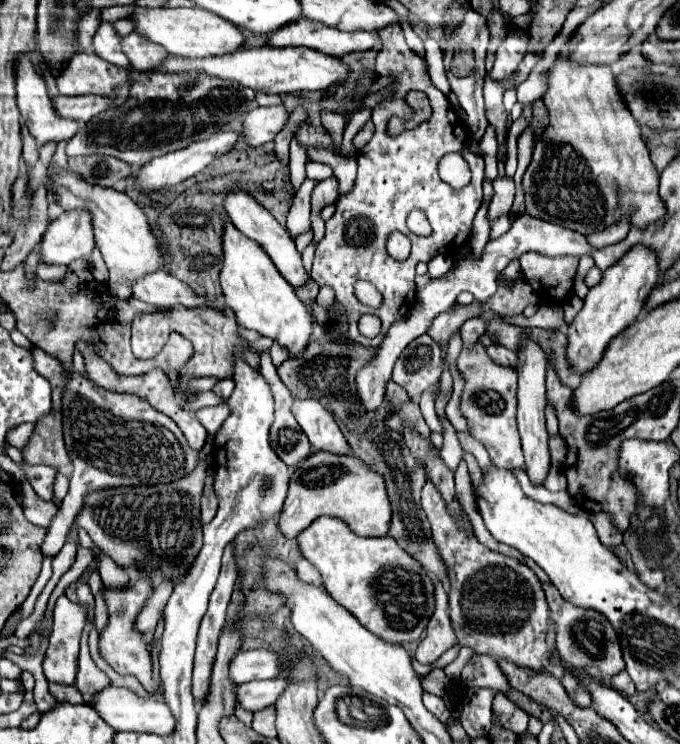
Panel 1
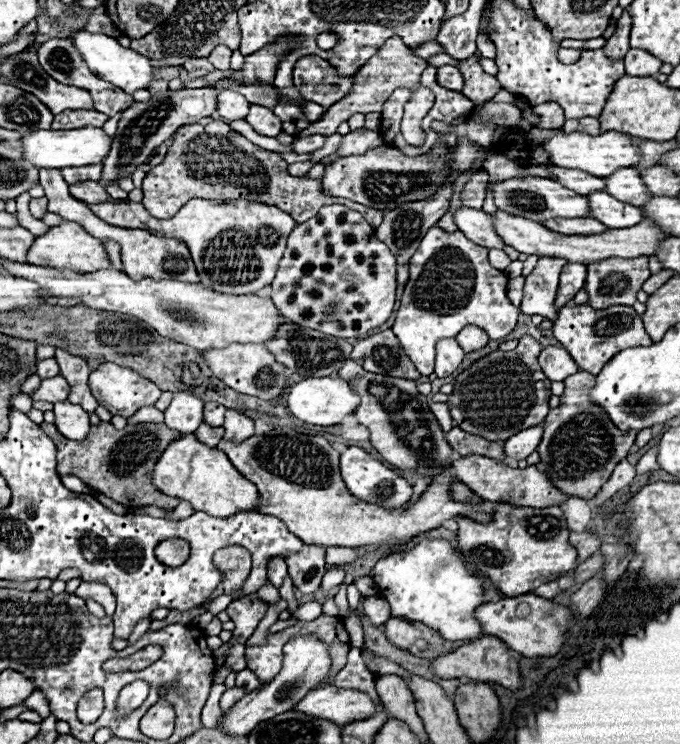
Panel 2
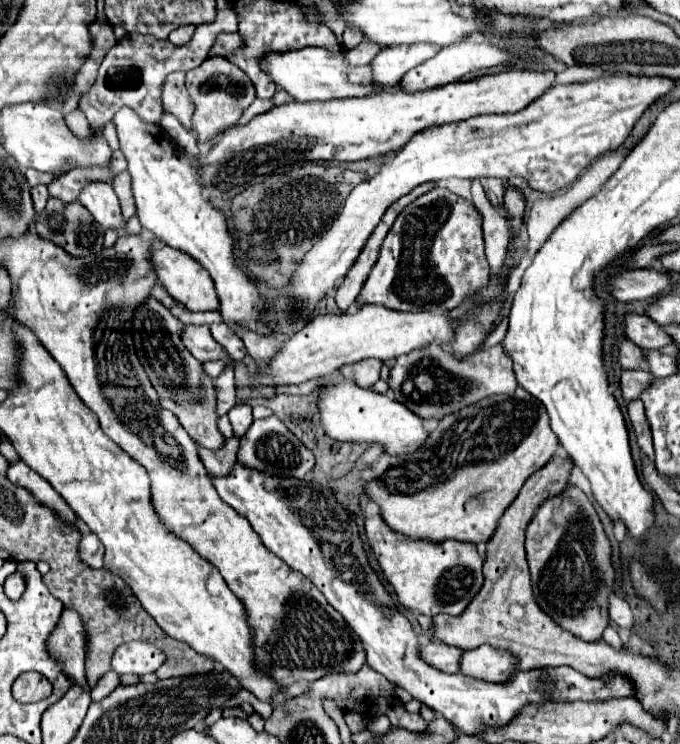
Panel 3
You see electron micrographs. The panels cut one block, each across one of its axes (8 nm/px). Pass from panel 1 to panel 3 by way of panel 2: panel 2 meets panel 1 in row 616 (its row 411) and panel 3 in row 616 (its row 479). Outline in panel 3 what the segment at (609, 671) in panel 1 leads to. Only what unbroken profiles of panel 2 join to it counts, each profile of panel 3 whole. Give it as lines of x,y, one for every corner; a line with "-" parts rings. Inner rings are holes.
568,484
558,496
552,496
540,504
536,516
532,516
526,528
526,554
532,574
532,588
538,606
560,624
560,628
572,632
580,640
596,642
608,628
608,596
614,592
616,570
612,566
612,546
606,538
602,522
592,506
592,500
574,484

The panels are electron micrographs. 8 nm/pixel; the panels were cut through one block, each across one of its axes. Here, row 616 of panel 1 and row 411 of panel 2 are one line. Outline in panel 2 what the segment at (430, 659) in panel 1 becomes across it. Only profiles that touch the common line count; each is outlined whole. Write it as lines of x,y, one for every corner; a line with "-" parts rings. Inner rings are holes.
432,402
432,404
430,404
430,410
432,410
432,414
436,416
436,420
438,420
438,424
440,424
440,428
442,428
444,432
452,430
452,418
450,418
450,408
448,408
448,404
444,404
444,402

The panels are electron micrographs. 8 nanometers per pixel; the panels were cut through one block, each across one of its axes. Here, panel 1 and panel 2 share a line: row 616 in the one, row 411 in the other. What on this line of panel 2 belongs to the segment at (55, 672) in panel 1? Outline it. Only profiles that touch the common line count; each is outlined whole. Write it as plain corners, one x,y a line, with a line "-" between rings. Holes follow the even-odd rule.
68,400
56,402
54,404
54,414
56,414
56,428
62,436
68,440
84,440
90,430
90,420
88,412
82,410
82,406
72,404

